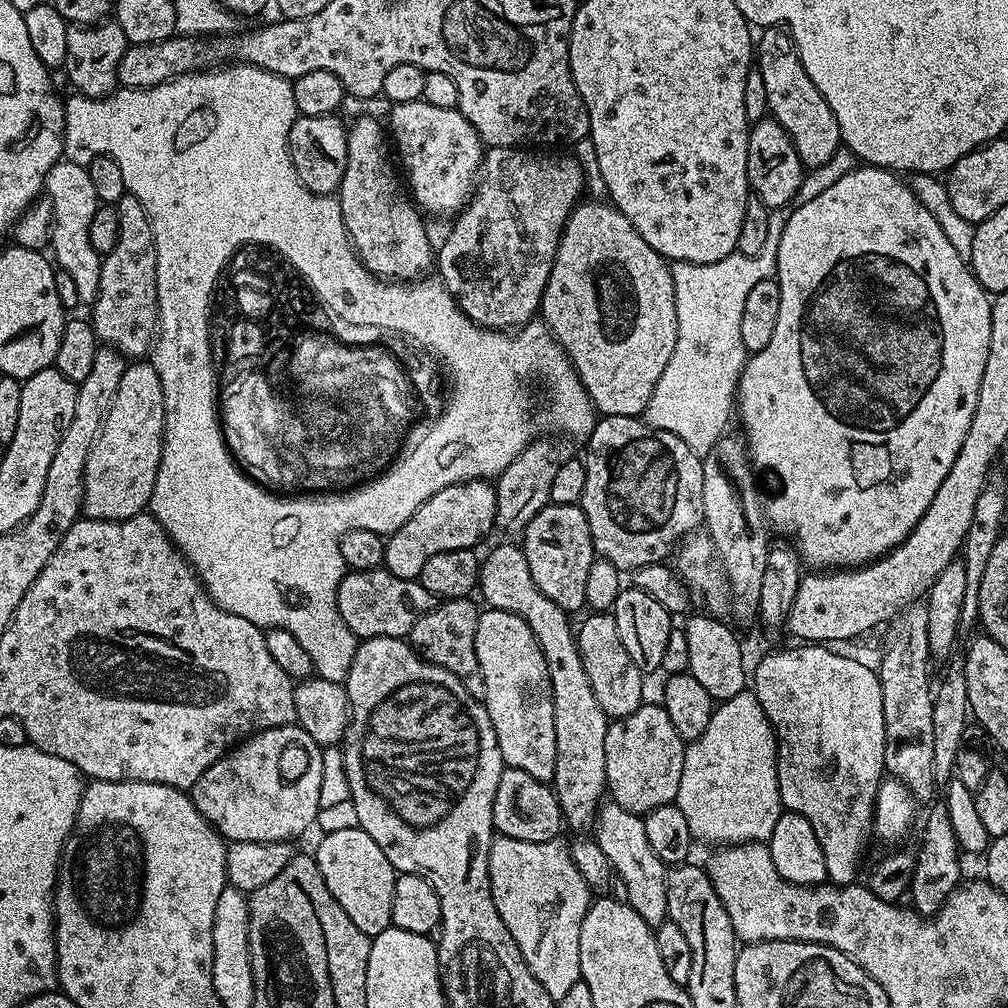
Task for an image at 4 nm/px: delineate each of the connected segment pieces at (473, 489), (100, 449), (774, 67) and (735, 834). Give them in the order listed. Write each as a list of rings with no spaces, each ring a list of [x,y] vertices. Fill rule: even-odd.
[[[467,480],[461,484],[455,484],[454,486],[446,486],[446,490],[438,490],[438,494],[434,494],[434,498],[430,498],[425,504],[418,509],[412,517],[410,517],[405,524],[396,532],[391,533],[387,537],[384,545],[384,562],[383,567],[387,568],[389,572],[394,573],[398,578],[406,578],[407,580],[417,579],[422,570],[422,566],[426,566],[426,558],[434,558],[434,554],[444,552],[447,548],[471,548],[477,547],[476,543],[487,534],[488,531],[493,531],[496,522],[496,489],[487,480]]]
[[[151,362],[129,363],[118,394],[110,402],[100,437],[86,458],[83,515],[90,520],[125,520],[145,511],[152,502],[163,441],[164,399],[158,370]]]
[[[768,26],[761,32],[764,33],[761,36],[759,33],[754,44],[754,68],[762,74],[771,119],[777,120],[782,130],[790,134],[790,142],[794,142],[794,150],[798,150],[798,158],[805,169],[820,168],[842,148],[838,118],[834,118],[834,110],[830,110],[818,86],[810,82],[810,74],[806,74],[806,66],[802,66],[792,33],[780,26]]]
[[[745,690],[734,698],[721,700],[712,709],[710,726],[684,749],[682,782],[674,803],[690,822],[693,841],[705,840],[711,846],[766,842],[772,837],[774,822],[782,811],[776,769],[776,732],[766,718],[755,691]]]

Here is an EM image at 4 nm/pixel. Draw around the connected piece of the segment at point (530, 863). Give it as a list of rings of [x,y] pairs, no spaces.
[[[497,835],[490,846],[488,859],[494,906],[498,906],[498,914],[502,914],[506,930],[510,930],[510,938],[518,942],[518,950],[522,950],[522,958],[530,966],[534,978],[542,982],[546,994],[550,994],[555,1001],[560,1000],[569,992],[570,986],[581,980],[578,934],[582,934],[582,918],[586,918],[586,910],[594,899],[594,892],[572,861],[569,849],[560,843],[559,839],[539,844]]]

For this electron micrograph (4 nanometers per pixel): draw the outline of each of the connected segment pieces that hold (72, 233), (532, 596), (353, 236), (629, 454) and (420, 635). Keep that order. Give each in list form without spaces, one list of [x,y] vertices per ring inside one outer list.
[[[61,158],[44,176],[44,192],[52,203],[52,238],[50,256],[59,271],[70,274],[74,287],[78,290],[81,305],[91,306],[98,294],[98,278],[102,257],[90,246],[90,221],[97,208],[101,207],[98,194],[94,194],[94,186],[90,183],[87,167],[74,161]]]
[[[519,543],[500,544],[483,557],[480,566],[479,595],[484,595],[488,608],[506,610],[510,614],[518,614],[530,626],[534,638],[538,638],[538,646],[542,646],[542,654],[546,658],[546,666],[550,674],[550,686],[554,698],[554,734],[556,735],[556,778],[554,791],[560,804],[560,815],[576,834],[583,833],[583,828],[591,829],[596,823],[596,813],[600,811],[606,796],[606,730],[610,718],[598,706],[598,698],[594,698],[594,690],[590,690],[590,678],[586,678],[586,670],[582,666],[580,651],[576,645],[574,624],[571,624],[569,613],[563,612],[538,586],[534,586],[534,578],[530,578],[530,566],[526,566],[526,554]]]
[[[364,116],[350,124],[346,142],[346,174],[342,174],[338,203],[352,249],[364,263],[364,268],[382,280],[411,282],[421,279],[427,273],[424,271],[433,267],[434,249],[428,238],[425,217],[402,183],[397,165],[394,160],[392,165],[391,159],[390,140],[381,121],[379,124],[374,117]]]
[[[601,415],[585,444],[588,445],[582,459],[586,470],[586,490],[582,490],[579,505],[590,526],[593,553],[599,559],[614,562],[614,566],[624,574],[667,561],[680,541],[701,527],[704,518],[703,459],[696,456],[682,438],[666,430],[658,430],[634,416]]]
[[[466,596],[439,601],[436,607],[416,619],[406,639],[419,652],[421,658],[442,666],[447,672],[457,676],[462,686],[466,686],[466,690],[474,694],[474,698],[483,701],[482,666],[478,666],[478,650],[474,646],[481,609],[476,608],[474,601],[475,599]]]

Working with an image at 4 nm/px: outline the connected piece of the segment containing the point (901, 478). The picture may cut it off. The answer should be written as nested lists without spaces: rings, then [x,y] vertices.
[[[856,166],[856,167],[854,167],[854,169],[852,169],[852,172],[850,172],[850,173],[847,173],[847,174],[846,174],[846,175],[845,175],[845,176],[844,176],[844,177],[842,177],[842,178],[840,178],[840,179],[838,179],[838,182],[835,182],[835,183],[834,183],[834,186],[832,186],[832,187],[830,187],[830,188],[829,188],[829,189],[828,189],[828,190],[825,190],[825,191],[823,191],[823,192],[822,192],[822,194],[820,194],[820,195],[818,195],[818,198],[813,198],[813,199],[811,199],[811,200],[810,200],[810,202],[806,202],[806,204],[805,204],[805,205],[802,205],[802,206],[800,206],[800,207],[793,207],[793,208],[792,208],[792,217],[791,217],[791,218],[790,218],[790,219],[789,219],[789,221],[788,221],[788,222],[786,222],[786,228],[785,228],[785,229],[784,229],[784,231],[783,231],[783,233],[782,233],[782,235],[781,235],[781,236],[779,236],[779,237],[778,237],[778,239],[777,239],[777,241],[776,241],[776,243],[775,243],[775,245],[774,245],[774,259],[775,259],[775,262],[776,262],[776,270],[775,270],[775,273],[774,273],[774,278],[775,278],[775,280],[777,280],[777,282],[778,282],[778,283],[779,283],[779,284],[780,284],[780,289],[781,289],[781,290],[782,290],[782,306],[781,306],[781,307],[780,307],[780,308],[779,308],[779,310],[778,310],[778,326],[774,326],[774,334],[773,334],[773,335],[772,335],[772,337],[771,337],[771,338],[770,338],[770,343],[768,343],[768,345],[766,345],[766,346],[762,346],[762,350],[758,350],[758,351],[757,351],[757,352],[753,352],[753,353],[751,353],[751,355],[749,355],[749,356],[748,356],[748,357],[747,357],[747,359],[745,359],[745,362],[744,362],[744,369],[743,369],[743,370],[742,370],[742,371],[741,371],[741,372],[740,372],[740,382],[739,382],[739,384],[737,384],[737,386],[736,386],[736,400],[737,400],[737,401],[738,401],[738,420],[739,420],[739,416],[740,416],[740,424],[741,424],[741,426],[742,426],[742,427],[744,427],[744,429],[742,429],[742,432],[743,432],[743,435],[744,435],[744,436],[745,436],[745,437],[746,437],[746,443],[747,443],[747,445],[748,445],[748,459],[749,459],[749,460],[751,460],[751,461],[752,461],[752,467],[753,467],[753,469],[754,469],[754,471],[755,471],[755,473],[756,473],[756,475],[757,475],[757,477],[758,477],[758,480],[759,480],[759,483],[760,483],[760,484],[761,484],[761,485],[762,485],[762,503],[763,503],[763,506],[764,506],[764,519],[765,519],[765,521],[767,521],[767,523],[768,523],[768,524],[769,524],[769,525],[771,525],[771,527],[772,527],[772,528],[773,528],[773,529],[775,529],[775,531],[776,531],[776,528],[777,528],[777,530],[778,530],[778,531],[780,531],[780,532],[785,532],[785,534],[786,534],[786,535],[788,535],[788,536],[793,536],[793,538],[794,538],[794,539],[796,539],[796,541],[794,541],[794,547],[795,547],[795,549],[796,549],[796,551],[797,551],[797,552],[799,552],[799,553],[800,553],[800,558],[801,558],[801,561],[803,561],[803,563],[804,563],[804,564],[805,564],[805,565],[807,565],[807,567],[808,567],[808,564],[809,564],[809,566],[810,566],[810,567],[809,567],[809,569],[812,569],[812,570],[839,570],[839,569],[842,569],[842,568],[859,568],[859,567],[860,567],[860,565],[861,565],[861,564],[871,564],[871,563],[872,563],[872,561],[874,561],[874,560],[878,560],[878,559],[880,559],[880,557],[882,557],[882,556],[885,556],[885,554],[887,554],[887,553],[888,553],[888,552],[890,552],[890,551],[892,551],[892,549],[893,549],[893,548],[896,548],[896,547],[898,547],[898,545],[900,545],[900,543],[901,543],[901,542],[903,542],[903,541],[904,541],[904,540],[905,540],[905,539],[906,539],[906,537],[908,537],[908,535],[909,535],[909,534],[910,534],[910,530],[914,530],[914,526],[918,526],[918,518],[922,518],[922,514],[926,514],[926,506],[930,506],[930,502],[934,502],[934,494],[938,494],[938,486],[942,486],[942,478],[946,478],[946,474],[950,474],[950,466],[954,466],[954,458],[958,458],[958,450],[959,450],[959,448],[961,448],[961,446],[962,446],[962,438],[966,438],[966,430],[970,430],[970,418],[974,418],[974,410],[975,410],[975,409],[976,409],[976,403],[977,403],[977,402],[978,402],[978,390],[979,390],[979,389],[980,389],[980,383],[981,383],[981,382],[982,382],[982,370],[983,370],[983,369],[984,369],[984,367],[985,367],[985,366],[986,366],[986,354],[987,354],[987,353],[988,353],[988,347],[989,347],[989,346],[990,346],[990,310],[991,310],[991,309],[992,309],[992,302],[991,302],[991,299],[990,299],[990,296],[989,296],[989,293],[987,293],[987,292],[985,292],[985,290],[984,290],[984,287],[982,287],[982,285],[981,285],[981,284],[979,284],[979,282],[978,282],[978,281],[977,281],[977,280],[976,280],[976,276],[975,276],[975,274],[974,274],[974,273],[973,273],[973,272],[972,272],[972,270],[971,270],[971,267],[970,267],[970,264],[969,264],[969,261],[967,261],[967,260],[963,260],[963,259],[962,259],[962,257],[960,257],[960,256],[959,256],[959,254],[958,254],[958,253],[957,253],[957,251],[956,251],[956,250],[954,250],[954,248],[953,248],[953,247],[952,247],[952,245],[951,245],[951,244],[950,244],[950,241],[949,241],[949,239],[948,239],[948,238],[946,238],[946,235],[944,235],[944,233],[943,233],[943,232],[942,232],[942,227],[940,227],[940,226],[938,226],[938,222],[936,222],[936,221],[935,221],[935,218],[934,218],[934,215],[932,215],[932,214],[930,214],[930,211],[929,211],[929,210],[926,210],[926,207],[924,207],[924,206],[922,206],[922,202],[920,202],[920,201],[919,201],[919,200],[918,200],[918,198],[917,198],[917,197],[916,197],[916,196],[915,196],[915,195],[914,195],[914,194],[913,194],[913,192],[912,192],[912,190],[911,190],[911,186],[910,186],[910,184],[909,184],[909,183],[908,183],[908,182],[905,182],[905,181],[904,181],[904,180],[903,180],[903,179],[901,179],[901,177],[900,177],[900,176],[899,176],[899,175],[897,175],[897,173],[895,173],[895,172],[893,172],[893,171],[891,171],[891,170],[889,170],[889,169],[886,169],[886,168],[874,168],[874,167],[871,167],[871,166]]]

